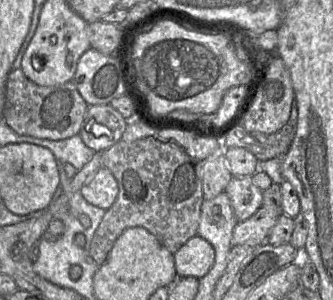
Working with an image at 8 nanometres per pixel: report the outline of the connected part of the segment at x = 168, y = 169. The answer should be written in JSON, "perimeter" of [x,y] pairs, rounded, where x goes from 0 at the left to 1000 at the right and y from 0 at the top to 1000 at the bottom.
{"perimeter":[[[450,453],[426,463],[414,463],[396,473],[375,473],[366,467],[357,467],[351,477],[327,490],[324,497],[306,503],[306,507],[288,507],[303,510],[303,533],[306,533],[306,553],[324,560],[348,593],[354,607],[357,640],[348,670],[342,680],[318,703],[312,713],[288,773],[282,777],[279,797],[273,803],[270,817],[270,853],[285,870],[285,877],[294,887],[303,887],[321,863],[345,803],[360,787],[360,780],[381,760],[393,757],[432,757],[447,773],[453,773],[462,787],[471,790],[471,797],[517,843],[526,847],[547,817],[553,817],[571,793],[595,783],[595,760],[601,743],[601,723],[604,723],[604,687],[613,670],[610,660],[610,613],[607,613],[607,540],[595,537],[568,517],[562,517],[556,507],[538,500],[526,487],[514,480],[492,477],[471,463],[465,453]]]}

